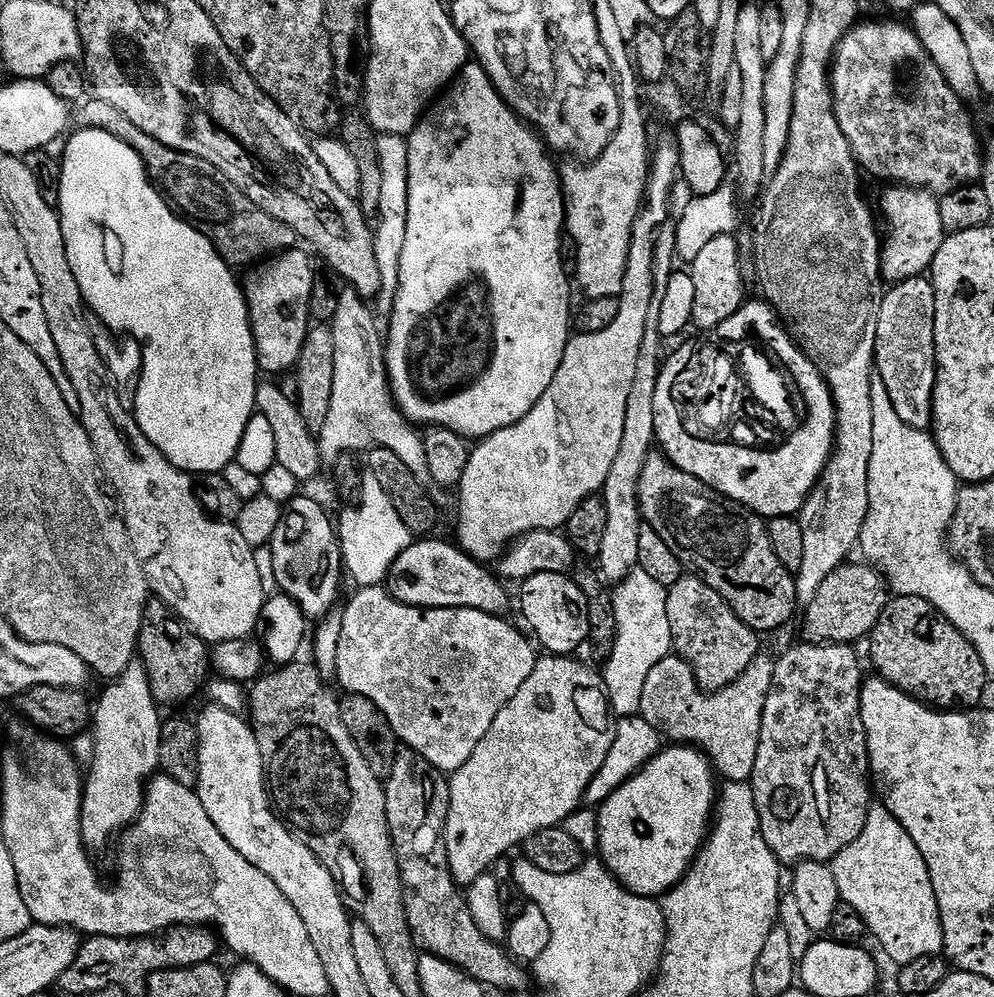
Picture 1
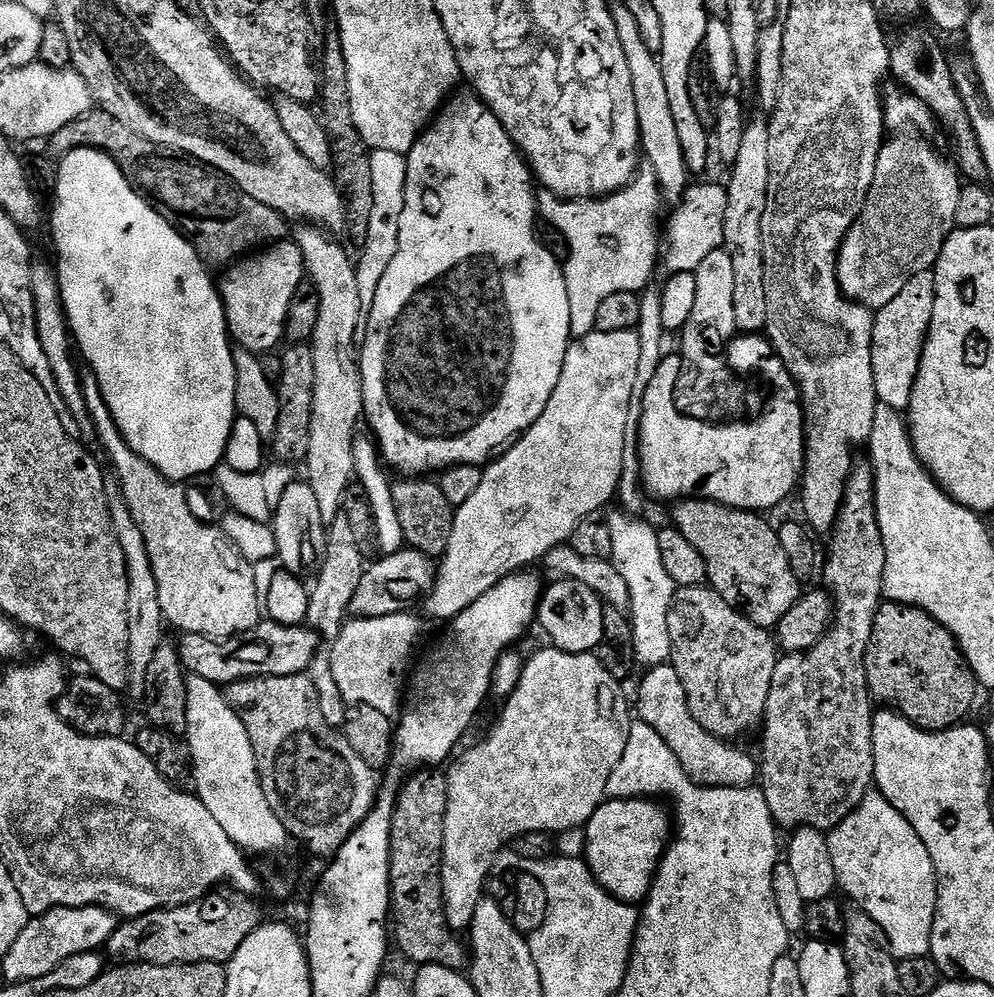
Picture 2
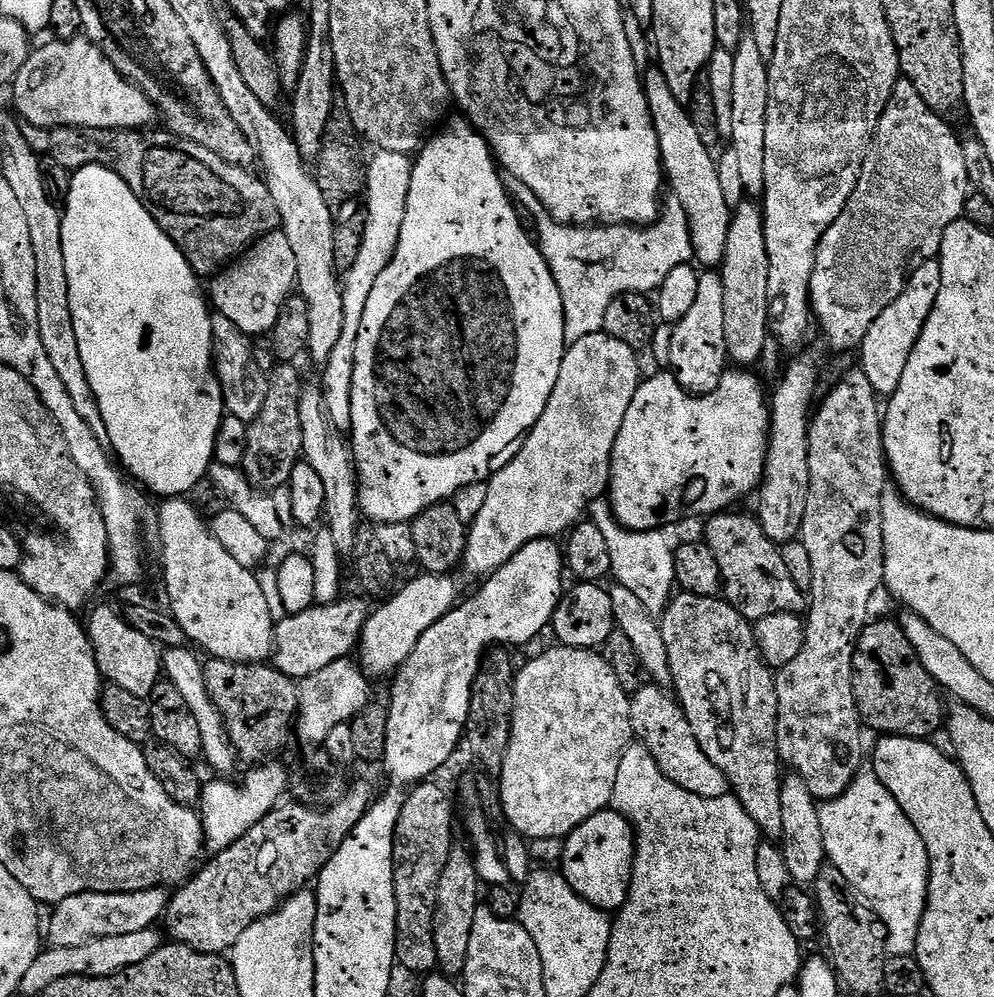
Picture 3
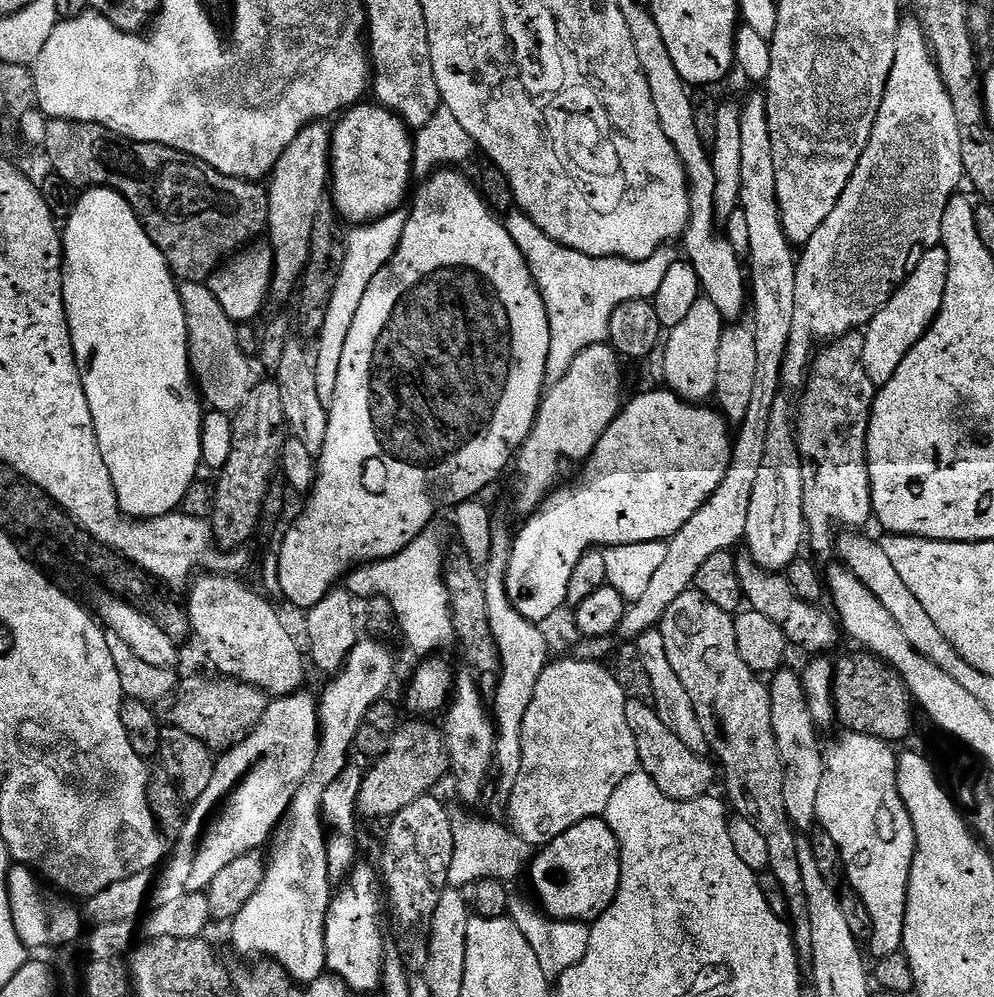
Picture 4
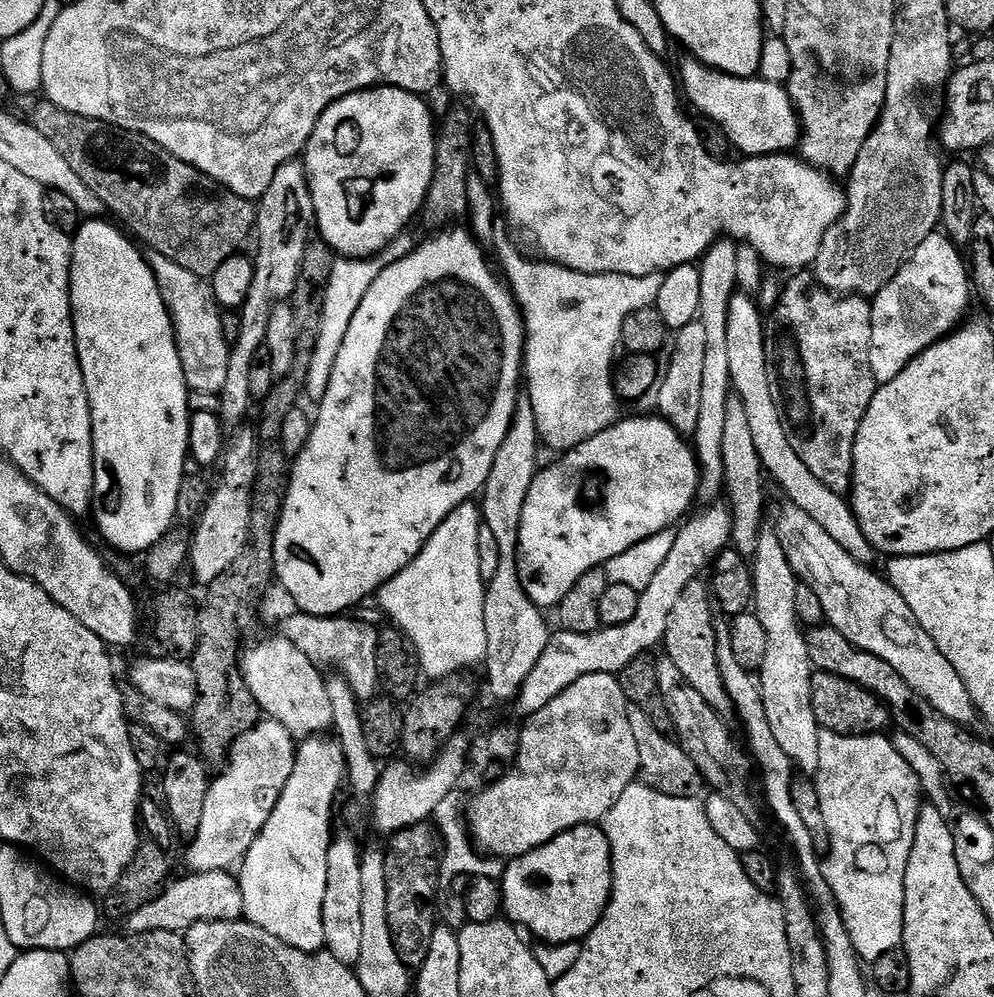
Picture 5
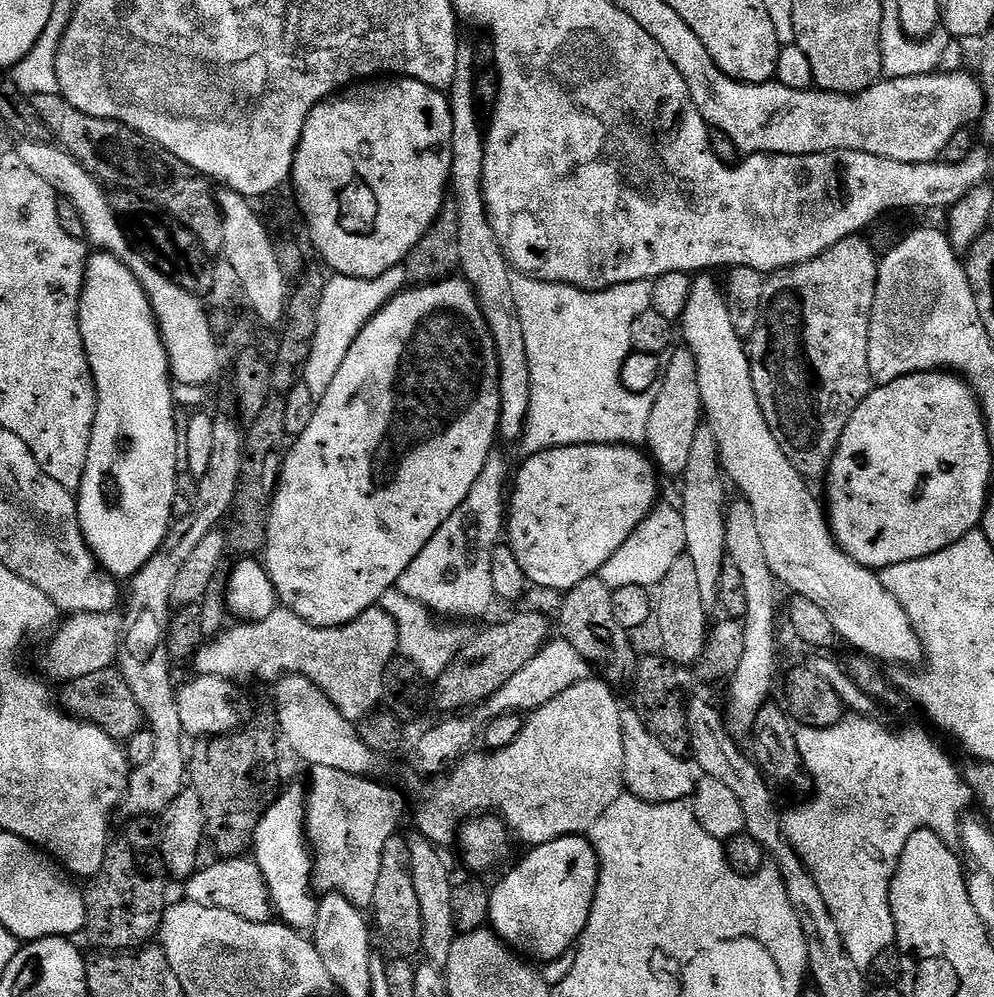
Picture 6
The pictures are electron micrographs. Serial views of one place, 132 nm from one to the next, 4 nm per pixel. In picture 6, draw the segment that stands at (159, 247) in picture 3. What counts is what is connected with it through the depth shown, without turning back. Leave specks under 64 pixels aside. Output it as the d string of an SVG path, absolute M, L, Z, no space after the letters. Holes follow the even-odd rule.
M97 251L95 254L89 255L88 267L84 270L84 289L80 295L80 333L88 365L96 383L96 421L92 427L90 454L86 458L86 470L80 483L76 502L76 509L80 515L80 529L88 544L88 549L94 553L100 567L107 575L113 578L121 578L120 576L131 578L135 576L137 570L146 566L146 562L150 562L152 555L160 549L162 542L168 537L168 529L174 523L172 503L174 502L174 486L178 475L176 463L179 465L182 460L182 436L178 428L176 432L177 409L174 407L172 399L173 381L170 379L168 355L164 349L160 332L156 329L156 319L152 313L152 307L138 282L138 278L134 278L134 274L130 274L130 270L126 270L126 266L122 266L122 262L118 262L118 258L114 258L109 252Z

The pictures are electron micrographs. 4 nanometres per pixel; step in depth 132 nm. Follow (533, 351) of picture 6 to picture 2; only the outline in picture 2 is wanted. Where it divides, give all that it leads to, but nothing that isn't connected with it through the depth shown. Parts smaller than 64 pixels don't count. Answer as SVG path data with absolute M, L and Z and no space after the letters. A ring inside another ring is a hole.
M720 182L693 183L684 192L684 198L675 205L672 221L668 224L668 253L664 260L672 270L695 272L698 266L714 250L724 247L726 226L727 187ZM629 186L613 192L611 196L590 200L563 200L546 187L536 192L539 219L557 228L568 243L568 261L565 259L562 267L566 278L566 294L570 294L570 330L573 337L588 336L594 331L594 314L598 312L598 306L602 306L602 301L610 298L610 294L643 289L648 282L644 280L651 278L656 268L656 208L652 205L653 189L649 188Z

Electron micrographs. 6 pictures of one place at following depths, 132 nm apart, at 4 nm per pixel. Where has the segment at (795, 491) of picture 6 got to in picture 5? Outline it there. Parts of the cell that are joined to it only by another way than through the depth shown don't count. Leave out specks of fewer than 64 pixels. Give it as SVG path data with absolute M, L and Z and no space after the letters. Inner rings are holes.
M789 503L783 507L774 525L776 537L782 542L782 550L786 550L786 558L797 581L818 594L825 621L854 642L854 646L878 654L882 662L890 662L890 666L906 678L910 690L918 690L938 714L959 724L971 725L978 713L962 678L958 678L958 670L946 662L946 654L942 654L938 646L934 646L934 638L922 630L910 606L906 606L906 598L902 598L881 573L879 576L871 572L873 569L869 565L850 558L850 554L846 554L846 550L842 550L842 546L838 546L838 542L806 514L806 510L798 510L798 506Z

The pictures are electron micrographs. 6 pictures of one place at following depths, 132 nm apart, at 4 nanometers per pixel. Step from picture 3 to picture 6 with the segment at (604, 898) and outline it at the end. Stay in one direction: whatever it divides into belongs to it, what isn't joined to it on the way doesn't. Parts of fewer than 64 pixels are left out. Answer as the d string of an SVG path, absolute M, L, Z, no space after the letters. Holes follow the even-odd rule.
M587 835L563 836L525 852L491 889L490 928L517 953L547 962L573 951L583 934L598 886L600 863Z

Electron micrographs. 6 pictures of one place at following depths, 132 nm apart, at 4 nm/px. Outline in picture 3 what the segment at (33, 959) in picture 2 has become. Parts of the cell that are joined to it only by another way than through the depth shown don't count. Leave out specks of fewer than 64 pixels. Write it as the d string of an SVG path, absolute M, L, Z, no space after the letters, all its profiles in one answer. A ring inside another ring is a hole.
M167 887L138 890L137 892L83 892L74 894L74 898L66 898L61 904L51 909L52 917L46 920L46 940L51 947L69 948L70 946L86 946L86 942L94 942L94 938L115 938L117 934L138 934L138 930L153 927L168 909L170 892Z

